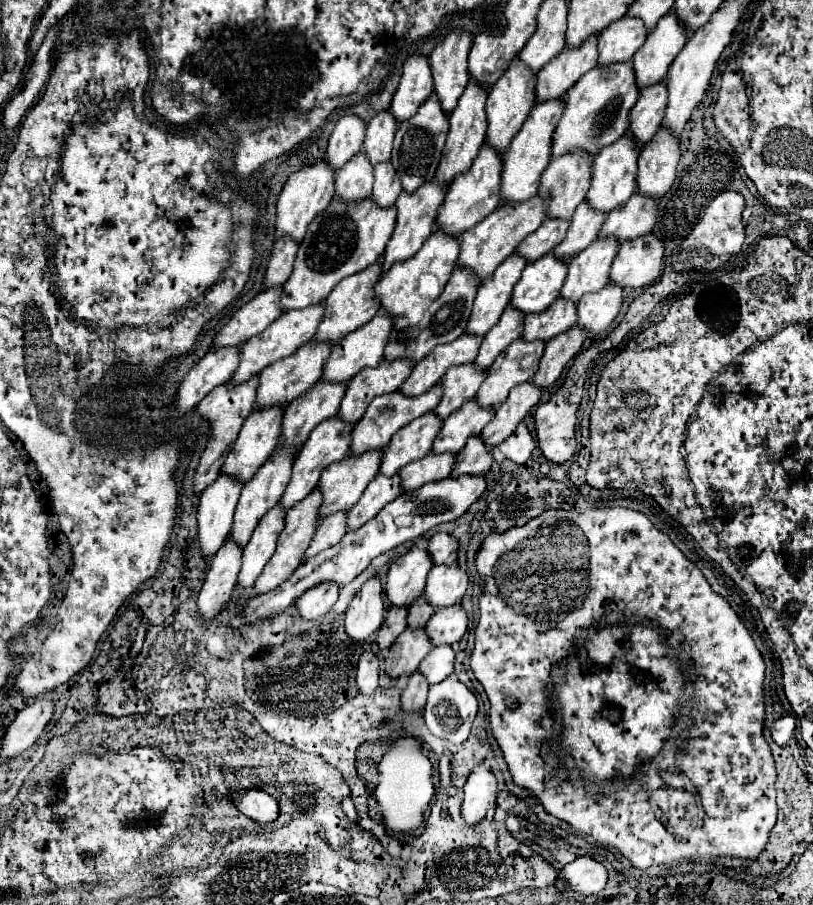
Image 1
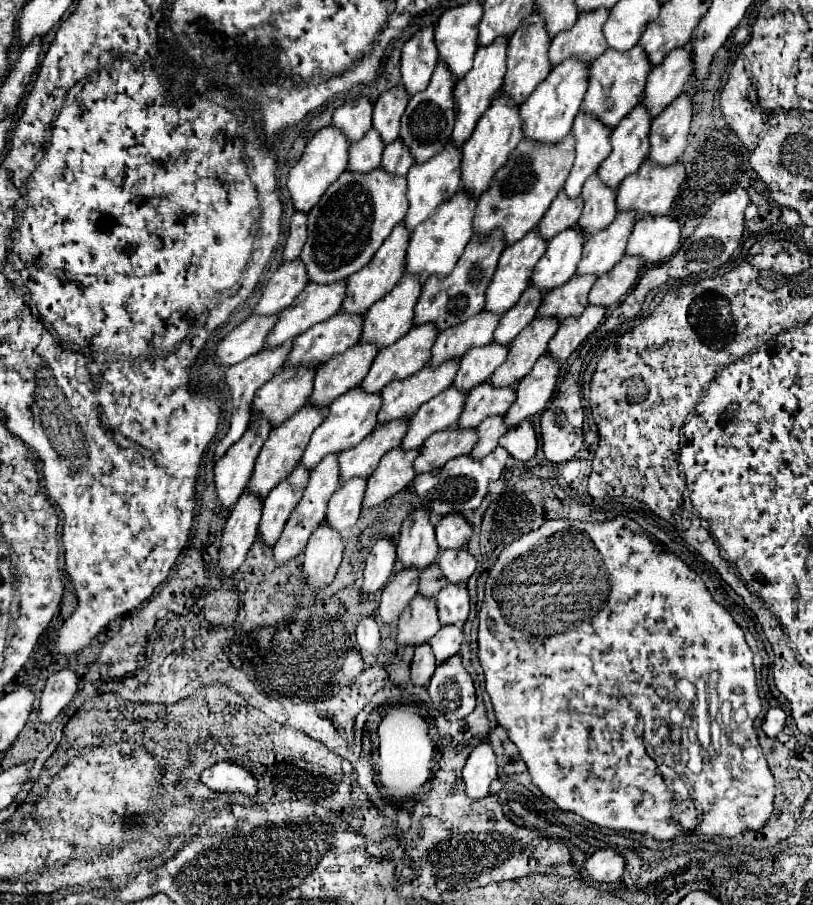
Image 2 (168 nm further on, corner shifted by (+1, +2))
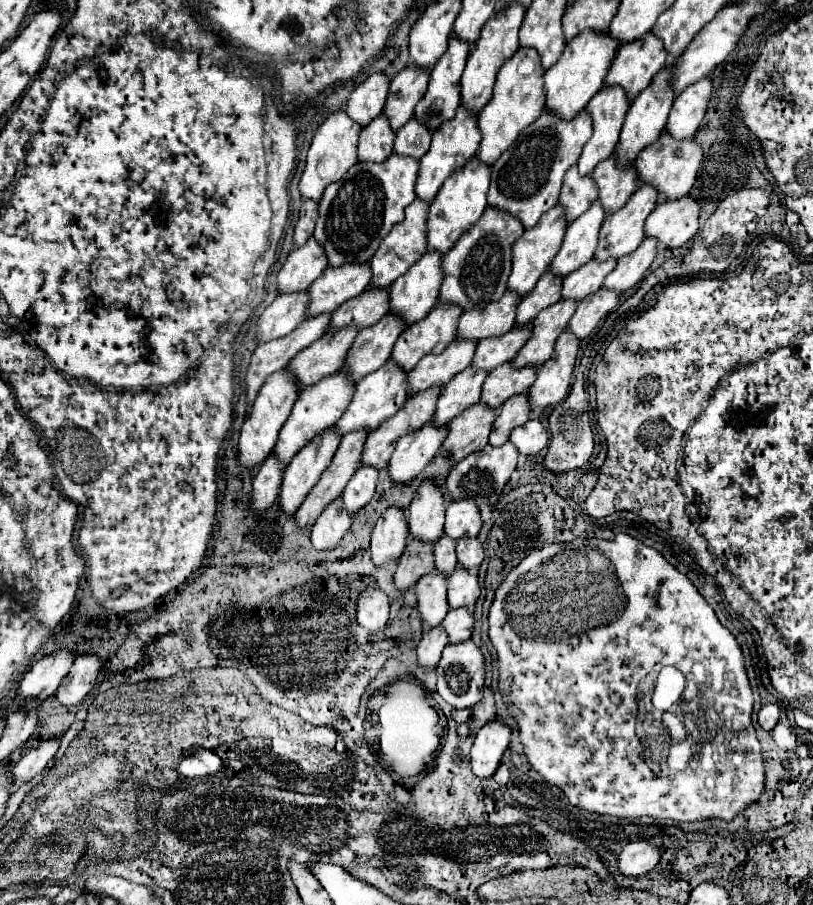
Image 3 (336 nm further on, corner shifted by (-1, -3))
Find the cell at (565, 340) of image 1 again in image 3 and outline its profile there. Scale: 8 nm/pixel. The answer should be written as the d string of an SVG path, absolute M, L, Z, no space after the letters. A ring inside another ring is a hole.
M600 288L596 294L592 294L590 298L584 298L578 304L576 314L568 322L568 330L578 340L584 340L598 326L598 322L616 306L618 306L618 292Z

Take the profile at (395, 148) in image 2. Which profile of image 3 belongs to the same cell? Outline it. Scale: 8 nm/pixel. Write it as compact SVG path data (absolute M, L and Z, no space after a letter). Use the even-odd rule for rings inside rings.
M412 118L396 132L394 154L410 156L414 160L420 160L428 152L428 148L430 148L430 138L432 136L426 130L426 126Z

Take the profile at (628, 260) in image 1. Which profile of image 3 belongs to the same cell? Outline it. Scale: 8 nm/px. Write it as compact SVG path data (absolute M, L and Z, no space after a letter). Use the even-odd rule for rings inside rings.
M690 196L660 202L644 222L646 238L654 238L666 248L684 246L698 232L698 202Z

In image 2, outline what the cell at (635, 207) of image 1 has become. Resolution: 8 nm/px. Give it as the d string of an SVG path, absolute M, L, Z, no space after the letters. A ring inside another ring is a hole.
M644 159L644 163L640 165L640 169L632 175L628 175L618 189L618 211L626 211L626 209L636 209L640 215L664 215L668 213L670 205L674 203L680 185L686 179L686 171L684 165L680 161L676 161L674 165L662 167L658 163L654 163L652 159Z

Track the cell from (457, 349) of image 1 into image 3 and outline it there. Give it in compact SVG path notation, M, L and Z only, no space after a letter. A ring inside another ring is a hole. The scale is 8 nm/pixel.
M506 290L506 294L498 302L492 302L484 310L464 312L458 322L456 338L482 340L482 338L494 338L510 332L514 326L518 302L520 298L514 292Z

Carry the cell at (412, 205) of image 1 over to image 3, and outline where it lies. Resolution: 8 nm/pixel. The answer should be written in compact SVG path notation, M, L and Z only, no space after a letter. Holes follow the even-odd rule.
M458 106L456 116L452 120L444 122L444 126L440 126L440 128L442 130L438 130L432 136L432 146L430 146L428 154L420 160L420 170L418 170L418 178L416 178L416 196L424 202L432 202L434 194L438 194L438 190L442 188L446 178L454 170L460 170L462 166L466 166L466 162L476 156L478 142L480 142L476 116L466 114L466 110L462 110L462 106Z

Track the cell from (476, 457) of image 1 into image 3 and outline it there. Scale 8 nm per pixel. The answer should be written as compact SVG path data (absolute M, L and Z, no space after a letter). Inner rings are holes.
M518 394L516 398L508 398L508 402L502 404L502 408L500 408L500 416L492 424L492 432L490 432L488 444L502 446L504 442L508 442L510 432L516 426L526 424L528 418L530 418L528 396L526 394Z

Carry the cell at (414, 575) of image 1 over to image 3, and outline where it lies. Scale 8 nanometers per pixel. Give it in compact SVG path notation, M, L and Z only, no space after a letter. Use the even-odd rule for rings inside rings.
M426 480L418 488L408 508L410 536L420 542L436 544L438 538L442 538L444 534L444 512L446 500L442 492L430 480Z

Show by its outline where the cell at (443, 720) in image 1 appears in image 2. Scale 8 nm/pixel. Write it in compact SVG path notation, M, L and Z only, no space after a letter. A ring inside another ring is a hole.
M452 655L440 663L428 683L434 709L444 711L448 721L470 715L476 707L476 689L470 673L462 665L462 655Z

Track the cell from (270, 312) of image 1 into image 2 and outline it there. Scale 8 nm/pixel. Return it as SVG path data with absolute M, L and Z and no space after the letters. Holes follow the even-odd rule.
M300 259L284 261L278 271L272 275L270 283L266 285L260 303L256 305L254 313L258 315L272 315L286 309L294 297L308 285L306 265Z

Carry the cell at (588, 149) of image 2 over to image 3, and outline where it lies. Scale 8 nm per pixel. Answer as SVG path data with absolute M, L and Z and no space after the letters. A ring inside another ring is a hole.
M618 86L602 88L586 104L586 112L592 118L594 134L586 142L582 156L578 160L578 172L582 176L588 176L598 166L598 162L612 156L628 106L630 102L626 100L626 94Z

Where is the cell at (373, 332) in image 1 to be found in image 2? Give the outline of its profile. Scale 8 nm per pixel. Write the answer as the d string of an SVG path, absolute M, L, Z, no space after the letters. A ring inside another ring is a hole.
M406 273L400 279L400 283L396 285L396 289L386 293L380 301L376 301L376 305L372 305L372 309L368 309L368 313L364 315L364 331L362 331L360 341L374 343L378 347L386 347L386 345L392 345L394 341L398 341L402 335L406 335L412 329L414 307L418 303L420 291L422 291L422 279L414 273Z

